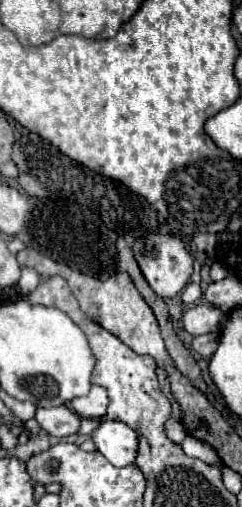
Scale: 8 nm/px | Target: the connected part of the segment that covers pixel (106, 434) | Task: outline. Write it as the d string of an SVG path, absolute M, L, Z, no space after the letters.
M103 420L101 426L93 432L93 442L113 466L125 468L129 464L135 464L139 452L139 438L135 430L131 430L127 424Z

